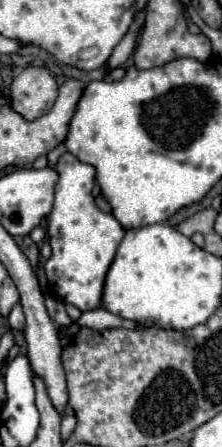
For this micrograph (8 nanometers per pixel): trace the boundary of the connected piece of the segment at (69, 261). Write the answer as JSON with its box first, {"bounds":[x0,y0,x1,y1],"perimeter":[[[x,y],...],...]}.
{"bounds":[43,152,125,312],"perimeter":[[[65,152],[55,164],[55,170],[59,174],[59,180],[55,188],[55,204],[47,226],[53,254],[43,264],[45,276],[51,290],[61,298],[61,302],[73,304],[81,312],[95,310],[101,308],[105,276],[115,258],[117,246],[125,236],[125,230],[115,220],[115,216],[109,216],[95,206],[91,196],[91,188],[95,186],[93,166],[83,164],[71,152]]]}

